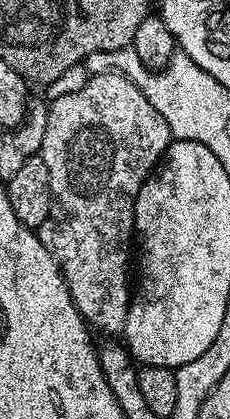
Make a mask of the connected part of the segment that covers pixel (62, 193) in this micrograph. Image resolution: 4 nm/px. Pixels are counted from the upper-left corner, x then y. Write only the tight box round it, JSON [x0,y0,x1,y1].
[36,71,171,334]

